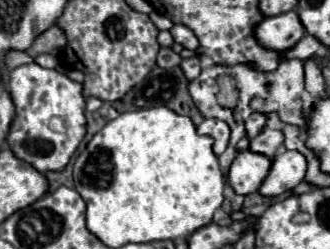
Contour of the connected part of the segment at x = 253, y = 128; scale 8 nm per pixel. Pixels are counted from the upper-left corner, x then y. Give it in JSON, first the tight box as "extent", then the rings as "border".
{"extent":[247,112,267,138],"border":[[[253,112],[253,114],[249,116],[249,120],[247,120],[247,136],[249,136],[249,138],[255,138],[255,136],[263,130],[265,122],[267,122],[267,114],[263,114],[263,112]]]}

